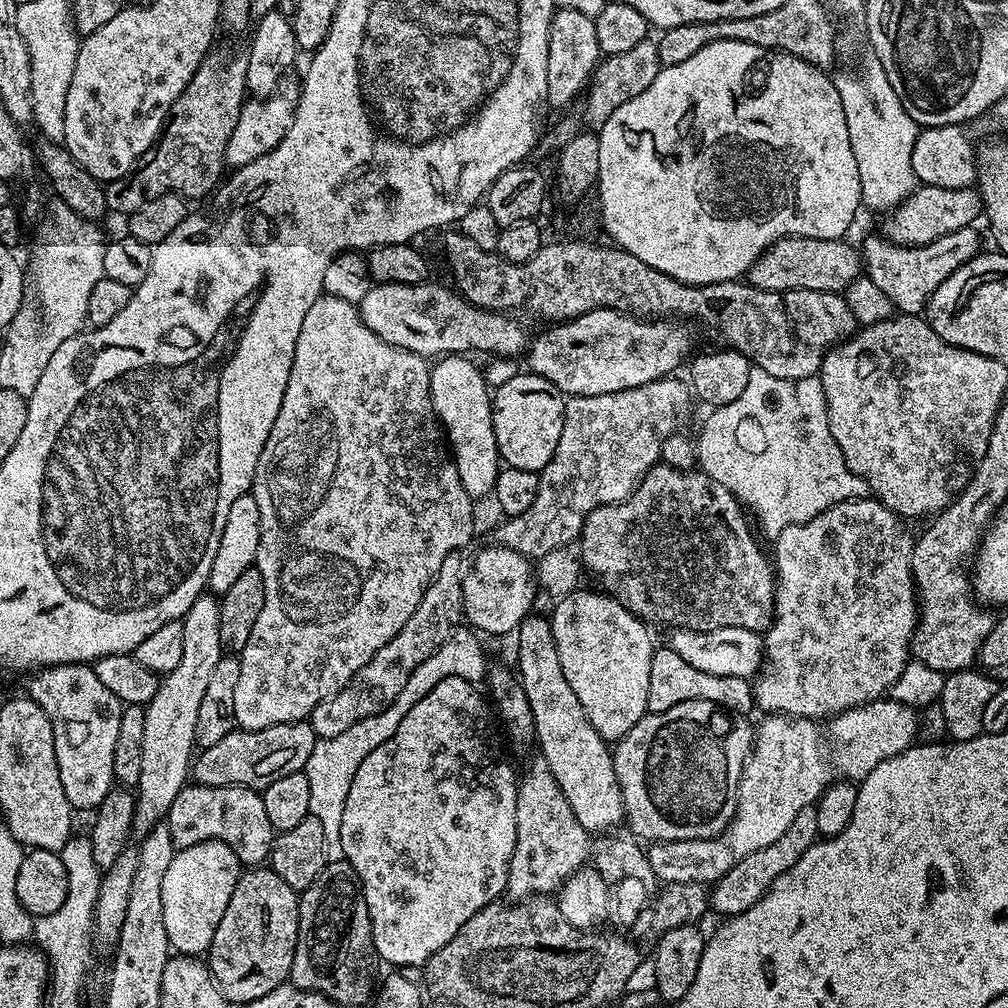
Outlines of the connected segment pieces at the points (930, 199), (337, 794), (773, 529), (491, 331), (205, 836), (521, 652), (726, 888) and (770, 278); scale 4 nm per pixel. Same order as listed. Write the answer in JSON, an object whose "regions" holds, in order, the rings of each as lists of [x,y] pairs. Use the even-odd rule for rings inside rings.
{"regions":[[[[921,185],[912,195],[907,196],[899,206],[883,217],[883,235],[893,244],[905,244],[911,248],[928,245],[953,233],[954,230],[971,227],[983,213],[983,200],[977,189],[930,187]]],[[[453,631],[450,639],[442,642],[442,646],[438,646],[438,650],[430,654],[430,658],[426,658],[426,662],[422,662],[422,666],[414,670],[414,674],[410,674],[406,686],[402,686],[402,694],[398,694],[398,698],[394,698],[394,702],[390,702],[378,714],[362,718],[362,722],[354,722],[354,726],[350,726],[350,730],[343,734],[338,734],[338,738],[317,739],[303,772],[310,784],[310,814],[318,818],[318,822],[322,822],[325,861],[344,859],[342,810],[346,810],[346,794],[350,794],[350,782],[354,782],[354,774],[358,774],[358,766],[362,766],[366,754],[370,754],[370,750],[378,750],[378,746],[382,746],[382,742],[386,742],[386,738],[390,738],[390,734],[398,730],[398,722],[406,718],[410,706],[414,706],[414,702],[421,700],[431,688],[438,686],[442,678],[453,676],[473,682],[480,682],[483,676],[485,679],[490,663],[484,657],[484,648],[480,645],[481,637],[475,631],[464,631]]],[[[753,366],[742,398],[734,398],[734,402],[712,408],[709,413],[700,428],[700,436],[695,437],[699,467],[714,478],[714,482],[722,482],[726,490],[733,492],[754,520],[756,515],[761,530],[769,538],[779,536],[786,526],[805,524],[838,502],[863,500],[869,495],[866,482],[848,469],[842,450],[838,450],[838,442],[834,442],[834,434],[830,434],[826,398],[822,394],[819,375],[783,380]]],[[[432,283],[376,284],[358,306],[362,322],[366,322],[366,326],[370,326],[370,330],[374,330],[378,338],[382,338],[382,342],[390,342],[390,346],[410,350],[425,358],[443,358],[449,354],[472,352],[488,352],[489,357],[516,358],[519,357],[519,352],[521,355],[527,349],[530,335],[516,321],[519,319],[502,312],[487,312],[485,308],[476,308],[451,287],[443,288],[440,284]]],[[[189,783],[180,791],[178,798],[174,798],[166,823],[172,844],[177,849],[207,840],[221,840],[234,850],[244,866],[263,865],[272,851],[274,829],[266,814],[262,795],[254,788]]],[[[529,614],[517,628],[514,639],[518,683],[534,714],[534,738],[540,746],[541,759],[547,762],[574,816],[584,829],[590,834],[615,829],[615,825],[623,821],[624,803],[614,774],[611,747],[590,725],[577,694],[566,681],[554,645],[551,621],[540,614]]],[[[815,807],[801,810],[798,818],[790,822],[786,834],[778,838],[778,842],[762,846],[762,850],[754,850],[754,854],[746,854],[722,879],[711,885],[711,911],[716,911],[720,918],[727,918],[750,910],[750,906],[754,906],[754,902],[758,902],[758,898],[762,898],[773,882],[782,874],[786,874],[786,870],[790,870],[790,866],[794,866],[794,862],[798,862],[798,858],[802,858],[802,854],[806,854],[808,847],[816,843],[817,839],[818,814]]],[[[787,236],[773,244],[756,259],[746,280],[763,292],[818,290],[843,293],[862,276],[862,256],[848,245],[847,239],[823,240],[805,236]]]]}

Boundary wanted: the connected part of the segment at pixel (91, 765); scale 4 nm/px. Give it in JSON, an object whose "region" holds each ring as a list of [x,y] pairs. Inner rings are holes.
{"region":[[[55,664],[52,668],[39,669],[32,678],[26,692],[46,710],[46,718],[50,718],[62,790],[66,790],[73,809],[95,810],[114,787],[114,746],[118,746],[118,726],[125,705],[102,686],[98,674],[86,664]]]}

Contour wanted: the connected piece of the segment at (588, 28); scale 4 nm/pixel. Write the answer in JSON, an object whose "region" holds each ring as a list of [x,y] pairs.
{"region":[[[557,8],[550,22],[550,46],[546,58],[547,107],[564,108],[576,95],[579,97],[587,89],[601,60],[596,21],[586,18],[586,14],[578,14],[578,10]]]}

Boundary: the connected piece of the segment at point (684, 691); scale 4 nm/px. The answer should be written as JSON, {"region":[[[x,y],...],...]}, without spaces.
{"region":[[[670,646],[657,647],[650,658],[650,690],[646,694],[648,712],[670,710],[670,706],[678,706],[678,702],[691,700],[714,702],[729,714],[748,714],[744,712],[754,708],[754,688],[742,678],[722,678],[718,674],[706,674],[706,670],[694,670],[694,666],[678,658]]]}

